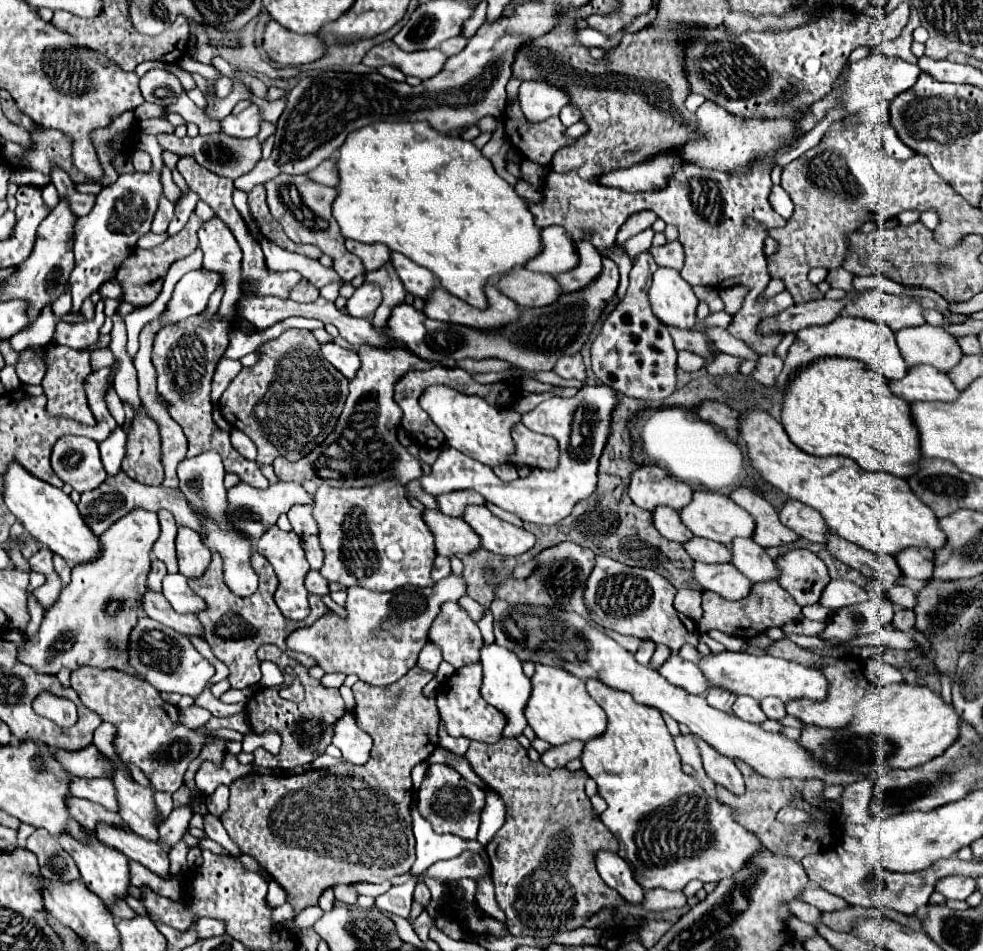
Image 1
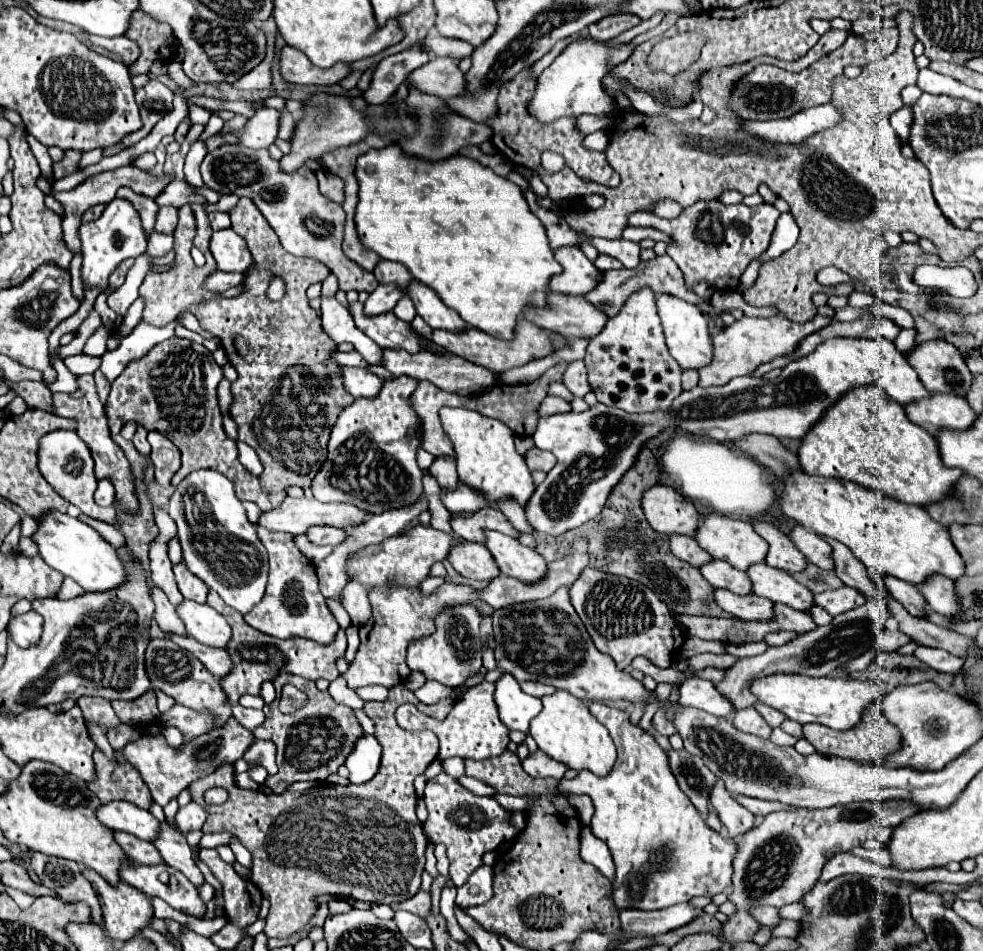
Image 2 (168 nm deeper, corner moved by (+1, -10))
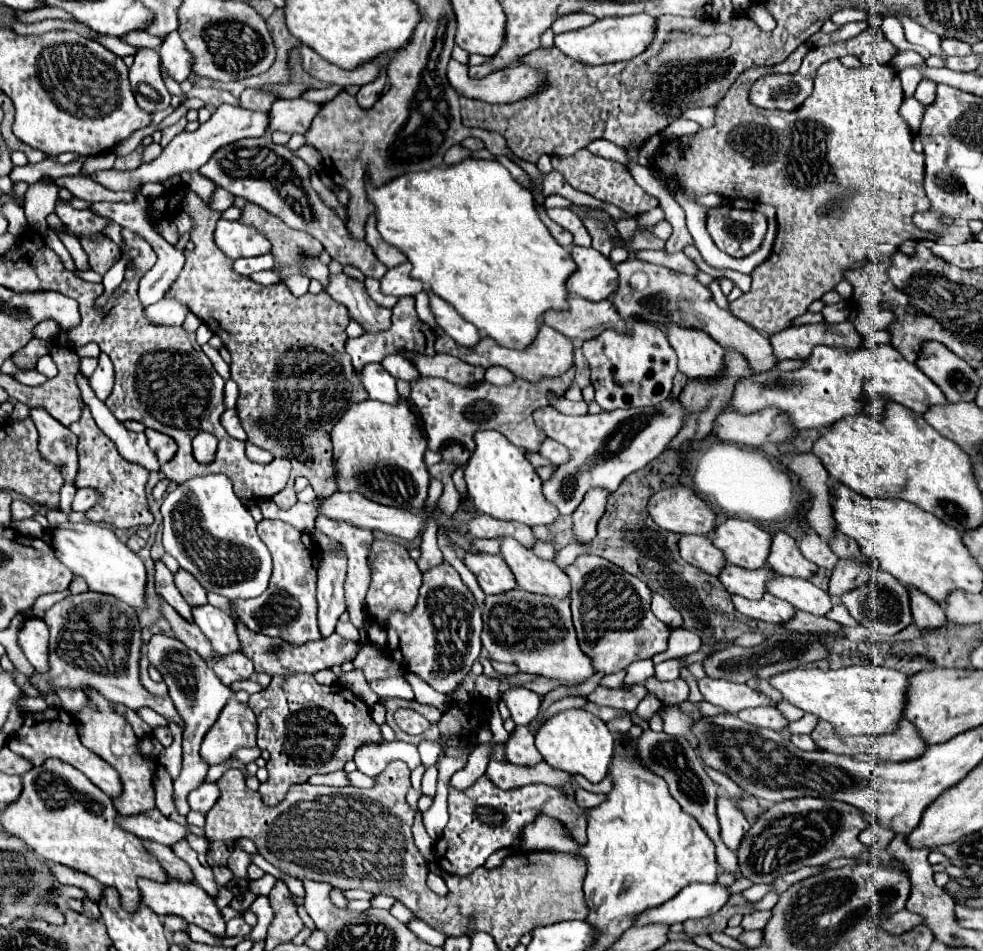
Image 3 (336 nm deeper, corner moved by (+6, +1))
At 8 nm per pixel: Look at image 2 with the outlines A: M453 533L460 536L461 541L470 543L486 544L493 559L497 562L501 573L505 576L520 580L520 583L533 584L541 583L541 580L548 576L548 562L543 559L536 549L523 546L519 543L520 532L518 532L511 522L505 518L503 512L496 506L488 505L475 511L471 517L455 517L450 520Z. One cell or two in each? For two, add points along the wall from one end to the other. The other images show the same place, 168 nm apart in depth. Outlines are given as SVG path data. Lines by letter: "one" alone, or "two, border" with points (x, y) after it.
A: two, border (518, 539), (489, 529), (484, 533), (486, 543)

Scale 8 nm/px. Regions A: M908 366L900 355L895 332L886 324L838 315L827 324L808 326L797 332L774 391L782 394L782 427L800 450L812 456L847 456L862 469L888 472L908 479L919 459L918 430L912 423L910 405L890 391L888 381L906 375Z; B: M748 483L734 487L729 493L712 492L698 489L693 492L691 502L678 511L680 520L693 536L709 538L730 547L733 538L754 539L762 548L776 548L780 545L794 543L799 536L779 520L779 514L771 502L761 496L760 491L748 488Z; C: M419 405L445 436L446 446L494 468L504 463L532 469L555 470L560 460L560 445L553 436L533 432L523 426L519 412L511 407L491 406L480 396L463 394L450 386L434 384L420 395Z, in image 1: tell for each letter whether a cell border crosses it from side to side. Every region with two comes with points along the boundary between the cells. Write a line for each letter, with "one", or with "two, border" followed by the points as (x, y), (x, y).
A: two, border (887, 381), (857, 359), (826, 355), (800, 365), (784, 381), (781, 391)
B: two, border (728, 493), (753, 519), (752, 536)
C: two, border (520, 422), (518, 421), (510, 429), (514, 449), (508, 457), (509, 462)

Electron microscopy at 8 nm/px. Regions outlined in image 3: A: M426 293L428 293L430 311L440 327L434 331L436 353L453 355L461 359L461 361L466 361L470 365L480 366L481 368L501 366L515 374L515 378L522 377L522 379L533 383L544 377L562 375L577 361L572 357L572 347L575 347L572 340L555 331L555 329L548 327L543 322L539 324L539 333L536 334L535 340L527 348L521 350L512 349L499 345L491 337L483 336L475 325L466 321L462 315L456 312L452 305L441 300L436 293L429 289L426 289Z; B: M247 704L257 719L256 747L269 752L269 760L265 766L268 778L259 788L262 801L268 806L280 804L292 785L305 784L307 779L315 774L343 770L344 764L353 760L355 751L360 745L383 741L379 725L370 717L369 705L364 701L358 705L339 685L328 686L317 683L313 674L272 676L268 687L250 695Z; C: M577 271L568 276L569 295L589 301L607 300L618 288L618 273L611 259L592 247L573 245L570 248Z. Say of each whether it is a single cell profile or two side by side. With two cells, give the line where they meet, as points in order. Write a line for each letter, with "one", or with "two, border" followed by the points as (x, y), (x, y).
A: two, border (440, 328), (458, 344), (466, 347), (475, 345), (482, 335)
B: one
C: one

